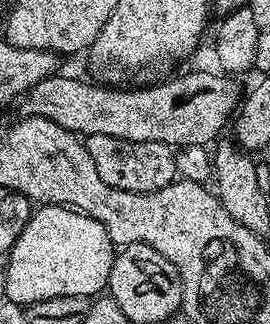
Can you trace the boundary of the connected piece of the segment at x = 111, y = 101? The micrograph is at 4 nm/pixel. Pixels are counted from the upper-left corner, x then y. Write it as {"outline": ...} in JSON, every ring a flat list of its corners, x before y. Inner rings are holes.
{"outline":[[186,71,167,83,158,83,155,87,142,87,139,91,121,91,118,87,93,87,82,79,69,79,68,76,62,75,63,73,55,73,44,77,44,81,32,85,21,100,20,106,26,115,39,115,51,119,56,121,56,125,82,137,103,135,120,137,124,141,160,141,175,149,190,145,206,147,219,138,217,135,221,133,222,126,227,120,227,123,231,120,240,106,238,87,230,80,233,78,229,74,214,71]]}

